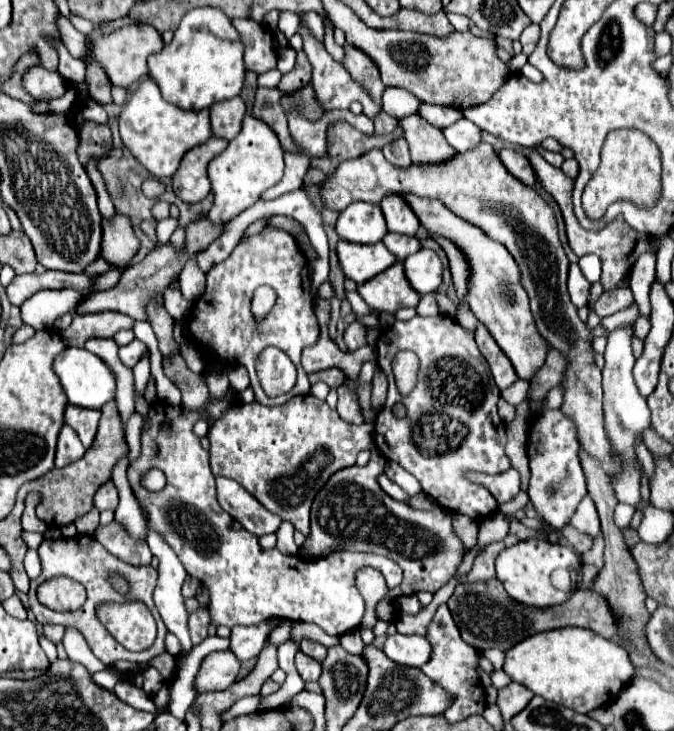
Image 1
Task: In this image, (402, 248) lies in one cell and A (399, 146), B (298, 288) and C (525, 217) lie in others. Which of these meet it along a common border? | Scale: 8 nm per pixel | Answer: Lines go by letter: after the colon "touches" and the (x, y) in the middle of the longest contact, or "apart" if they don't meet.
A: apart
B: apart
C: apart

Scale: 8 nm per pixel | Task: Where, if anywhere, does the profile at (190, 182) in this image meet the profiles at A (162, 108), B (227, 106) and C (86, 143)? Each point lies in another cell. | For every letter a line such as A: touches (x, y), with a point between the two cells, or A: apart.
A: touches (186, 152)
B: touches (220, 137)
C: apart

